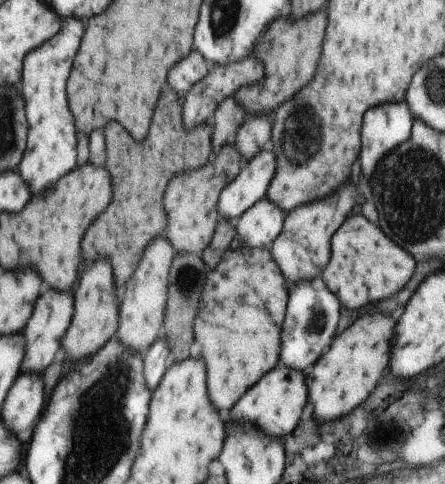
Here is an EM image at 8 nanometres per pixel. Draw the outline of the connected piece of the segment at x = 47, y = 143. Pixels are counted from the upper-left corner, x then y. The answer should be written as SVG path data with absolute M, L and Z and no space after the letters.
M65 20L59 32L27 52L22 60L19 88L25 96L25 108L29 108L29 148L25 148L25 160L21 160L19 174L31 194L42 194L43 190L75 168L75 128L65 102L65 80L73 64L81 32L83 28L79 20Z

